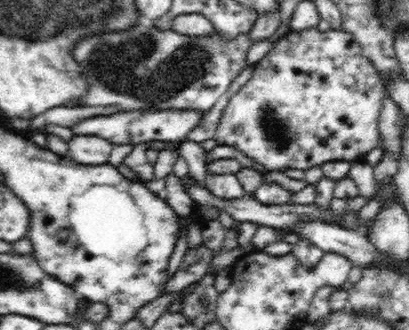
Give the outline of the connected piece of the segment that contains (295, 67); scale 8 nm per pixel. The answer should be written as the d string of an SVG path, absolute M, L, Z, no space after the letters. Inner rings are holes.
M342 29L290 31L257 63L251 78L235 95L221 116L213 139L269 171L309 169L331 161L353 162L380 145L379 121L385 99L380 72L361 51L356 37ZM308 137L308 143L303 141Z

